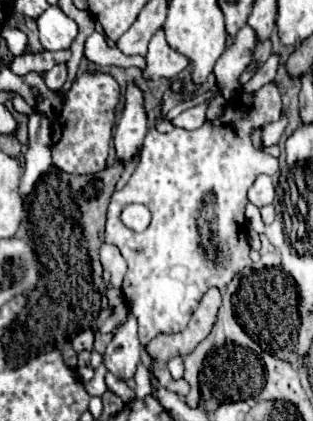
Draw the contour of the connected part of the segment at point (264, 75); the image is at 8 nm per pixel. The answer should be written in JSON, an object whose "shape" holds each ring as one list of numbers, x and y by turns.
{"shape":[[270,55,268,61,260,67,260,71,248,83,242,85,242,91,244,93,256,93,262,85,272,83,272,79,276,75,276,69,278,69,278,55]]}

